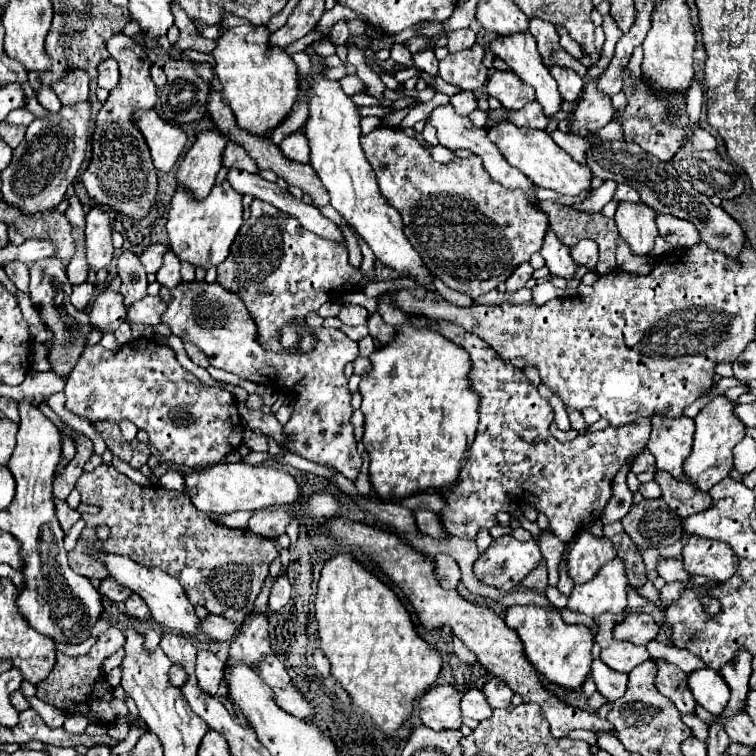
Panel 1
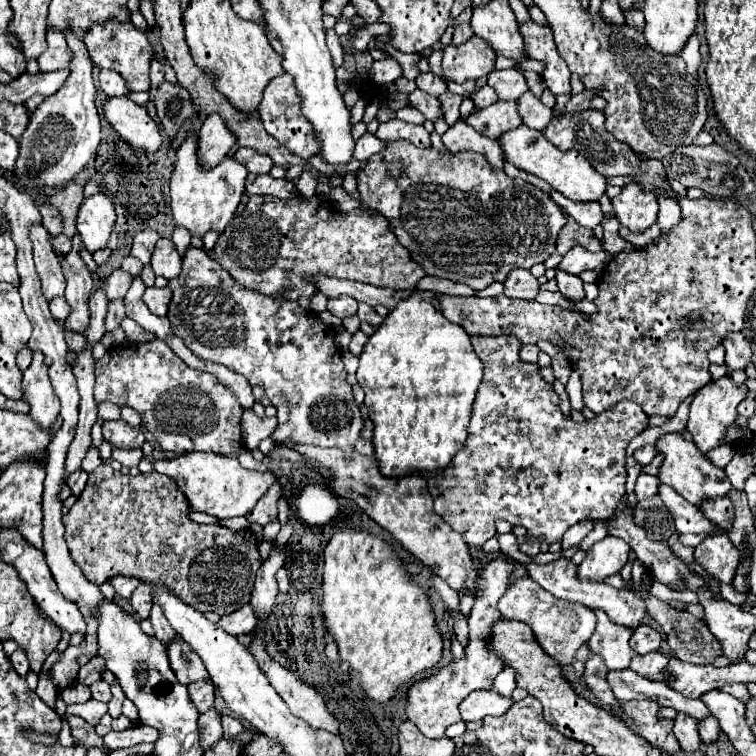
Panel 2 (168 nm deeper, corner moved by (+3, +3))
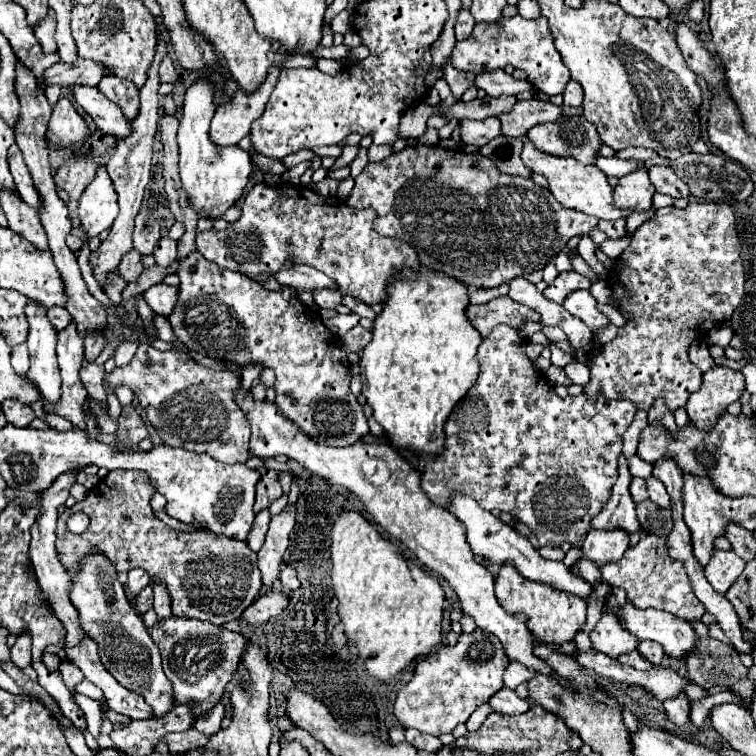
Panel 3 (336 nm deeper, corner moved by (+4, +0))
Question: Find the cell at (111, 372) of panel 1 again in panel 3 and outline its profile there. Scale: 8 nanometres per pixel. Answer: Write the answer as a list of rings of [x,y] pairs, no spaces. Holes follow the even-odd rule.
[[[141,343],[129,365],[105,373],[105,389],[115,391],[121,385],[135,393],[165,445],[207,453],[221,463],[245,463],[249,459],[251,429],[245,413],[235,403],[235,391],[241,387],[239,377],[207,369],[185,353],[159,351],[149,343]]]

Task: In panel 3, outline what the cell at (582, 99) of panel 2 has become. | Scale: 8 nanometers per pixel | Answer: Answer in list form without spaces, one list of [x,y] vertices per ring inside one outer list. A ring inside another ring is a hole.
[[[519,101],[509,113],[499,115],[503,121],[503,135],[507,137],[523,137],[531,127],[539,123],[551,123],[561,117],[559,105],[553,105],[549,101]]]

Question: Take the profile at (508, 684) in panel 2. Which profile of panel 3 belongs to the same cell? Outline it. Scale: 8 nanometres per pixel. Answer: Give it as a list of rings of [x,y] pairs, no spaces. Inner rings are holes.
[[[511,661],[509,663],[509,669],[503,675],[503,681],[505,681],[505,687],[515,689],[517,685],[525,683],[529,677],[533,677],[533,671],[531,669],[527,669],[525,665],[521,665],[519,661]]]

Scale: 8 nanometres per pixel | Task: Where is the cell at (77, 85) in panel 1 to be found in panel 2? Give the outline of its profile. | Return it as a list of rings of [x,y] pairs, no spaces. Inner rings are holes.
[[[48,30],[46,42],[48,42],[48,48],[38,58],[40,70],[52,72],[52,70],[58,70],[58,68],[68,68],[72,52],[70,52],[70,48],[64,40],[64,34],[60,34],[60,30]]]

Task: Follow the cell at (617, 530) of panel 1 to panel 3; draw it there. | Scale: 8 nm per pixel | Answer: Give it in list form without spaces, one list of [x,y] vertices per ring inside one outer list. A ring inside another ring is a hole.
[[[697,637],[695,649],[683,657],[687,665],[687,677],[701,685],[729,685],[731,691],[741,693],[747,701],[753,695],[753,685],[747,681],[747,667],[741,663],[739,653],[713,637]]]

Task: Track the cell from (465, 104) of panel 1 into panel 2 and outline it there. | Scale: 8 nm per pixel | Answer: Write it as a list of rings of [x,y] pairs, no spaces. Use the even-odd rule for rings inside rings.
[[[448,80],[448,90],[454,92],[454,94],[460,94],[460,96],[464,96],[464,98],[468,98],[468,96],[472,96],[472,92],[474,92],[474,80],[466,80],[466,82],[462,82],[462,84]]]

